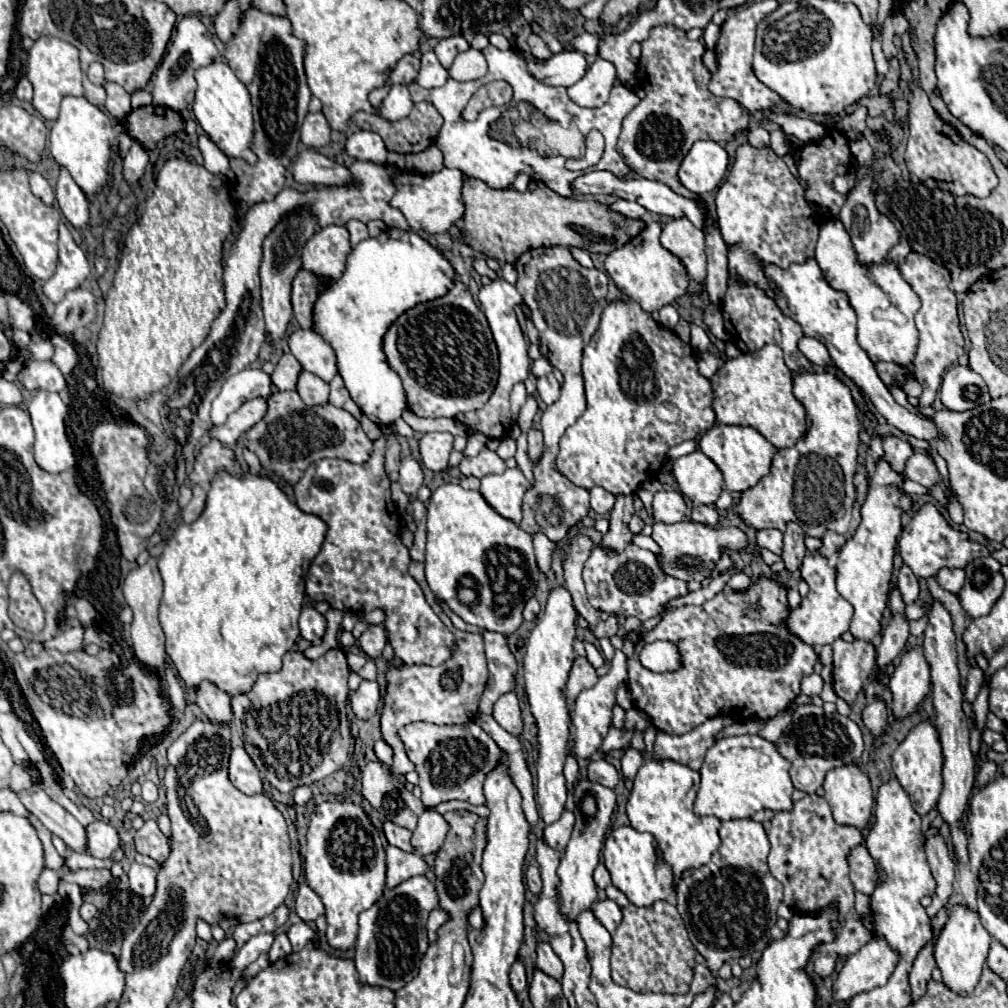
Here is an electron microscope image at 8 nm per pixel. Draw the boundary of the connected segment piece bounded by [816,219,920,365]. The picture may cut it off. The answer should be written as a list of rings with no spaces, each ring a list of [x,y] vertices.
[[[828,219],[820,225],[820,239],[816,245],[816,261],[832,289],[844,291],[858,315],[858,343],[872,361],[894,361],[910,365],[916,353],[918,331],[914,327],[914,315],[920,309],[920,299],[912,287],[904,281],[900,265],[910,253],[910,245],[900,239],[880,265],[862,265],[854,251],[854,245],[838,219]]]

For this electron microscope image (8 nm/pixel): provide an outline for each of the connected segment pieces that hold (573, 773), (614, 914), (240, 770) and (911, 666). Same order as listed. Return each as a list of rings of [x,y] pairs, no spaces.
[[[568,753],[568,757],[566,757],[564,775],[566,775],[566,785],[568,785],[568,789],[572,791],[576,779],[578,779],[578,763],[576,763],[576,757],[574,757],[572,753]]]
[[[610,899],[596,901],[596,903],[592,905],[592,911],[594,911],[594,915],[598,917],[598,921],[600,921],[610,933],[614,933],[616,927],[620,925],[620,921],[622,921],[622,909],[620,909],[614,901],[610,901]]]
[[[244,747],[232,749],[230,755],[230,781],[236,789],[240,789],[246,795],[260,795],[266,793],[260,771],[256,769],[254,761],[248,757]]]
[[[920,645],[910,647],[902,655],[900,665],[890,675],[890,691],[894,695],[894,701],[890,707],[898,719],[908,717],[916,709],[916,705],[928,695],[930,665]]]

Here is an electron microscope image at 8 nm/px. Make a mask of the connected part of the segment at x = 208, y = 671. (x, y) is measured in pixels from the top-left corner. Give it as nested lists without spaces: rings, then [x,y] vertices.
[[[244,467],[240,477],[236,477],[234,473],[228,473],[228,471],[218,471],[214,475],[208,497],[206,497],[206,507],[204,507],[202,515],[194,523],[190,523],[190,529],[192,531],[176,531],[174,537],[166,543],[166,547],[158,559],[158,569],[160,569],[160,575],[164,579],[164,597],[160,601],[160,625],[162,625],[162,631],[166,635],[166,653],[172,659],[172,663],[178,671],[178,677],[188,687],[196,689],[196,685],[200,681],[210,679],[228,695],[246,693],[254,685],[258,673],[278,671],[282,667],[284,653],[294,647],[294,641],[300,635],[298,615],[300,615],[302,601],[304,601],[304,577],[308,573],[310,563],[314,561],[316,553],[320,551],[320,547],[324,543],[328,527],[320,517],[316,517],[312,513],[304,513],[302,509],[298,509],[274,479],[270,479],[266,475],[254,475],[254,473],[250,473],[248,467]]]

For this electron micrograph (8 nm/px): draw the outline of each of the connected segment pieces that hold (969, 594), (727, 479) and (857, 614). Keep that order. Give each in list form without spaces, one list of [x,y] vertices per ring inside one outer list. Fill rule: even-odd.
[[[994,557],[974,559],[966,569],[966,583],[958,593],[958,599],[968,617],[988,615],[994,601],[1004,589],[1004,577],[1000,563]]]
[[[714,425],[698,441],[698,447],[724,473],[724,483],[730,493],[742,493],[742,491],[754,487],[764,475],[770,473],[772,457],[776,455],[776,447],[770,441],[766,441],[756,429],[736,427],[736,425]]]
[[[884,457],[876,463],[870,475],[868,497],[860,509],[862,521],[856,533],[840,549],[840,557],[836,565],[838,571],[836,589],[854,607],[854,619],[850,631],[856,639],[872,641],[874,635],[880,631],[880,617],[886,609],[888,593],[894,577],[894,549],[896,549],[896,539],[902,533],[902,513],[912,509],[914,505],[910,495],[902,489],[904,479],[906,479],[904,473],[896,473]]]

